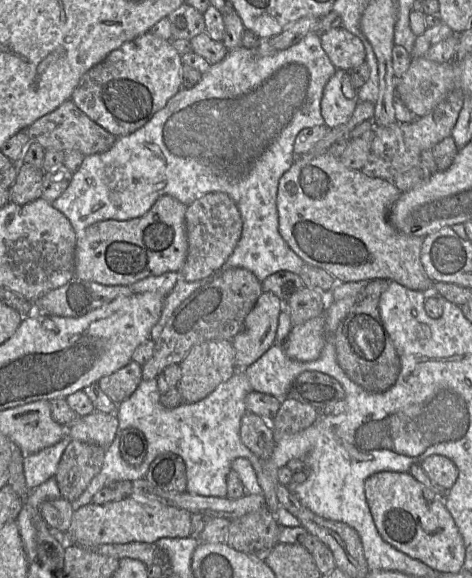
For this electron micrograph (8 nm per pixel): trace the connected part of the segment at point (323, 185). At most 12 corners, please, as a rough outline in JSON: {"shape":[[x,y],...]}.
{"shape":[[296,157],[279,233],[337,283],[430,293],[402,192],[339,158]]}

